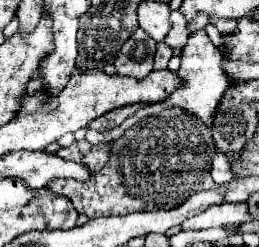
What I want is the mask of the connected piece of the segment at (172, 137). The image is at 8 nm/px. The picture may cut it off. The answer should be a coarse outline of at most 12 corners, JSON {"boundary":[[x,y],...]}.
{"boundary":[[139,119],[87,181],[51,181],[79,214],[173,209],[213,189],[211,129]]}

